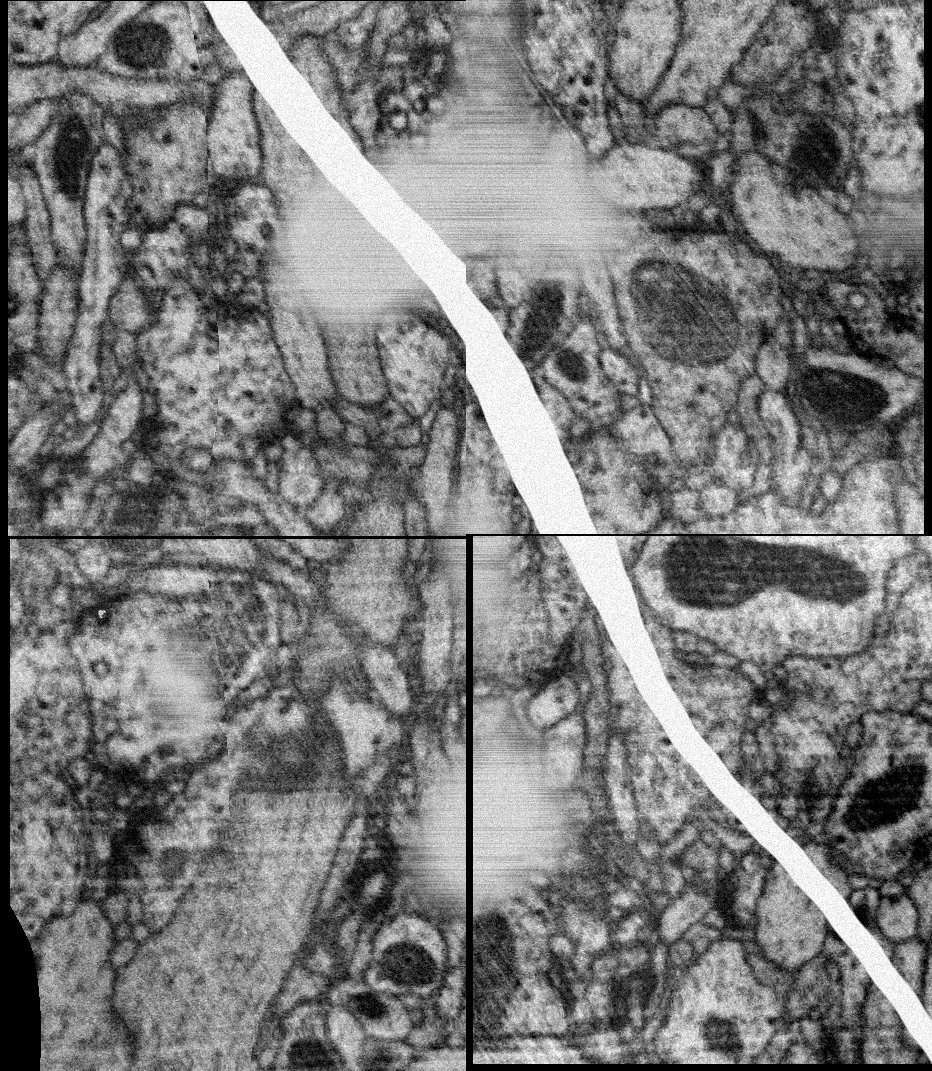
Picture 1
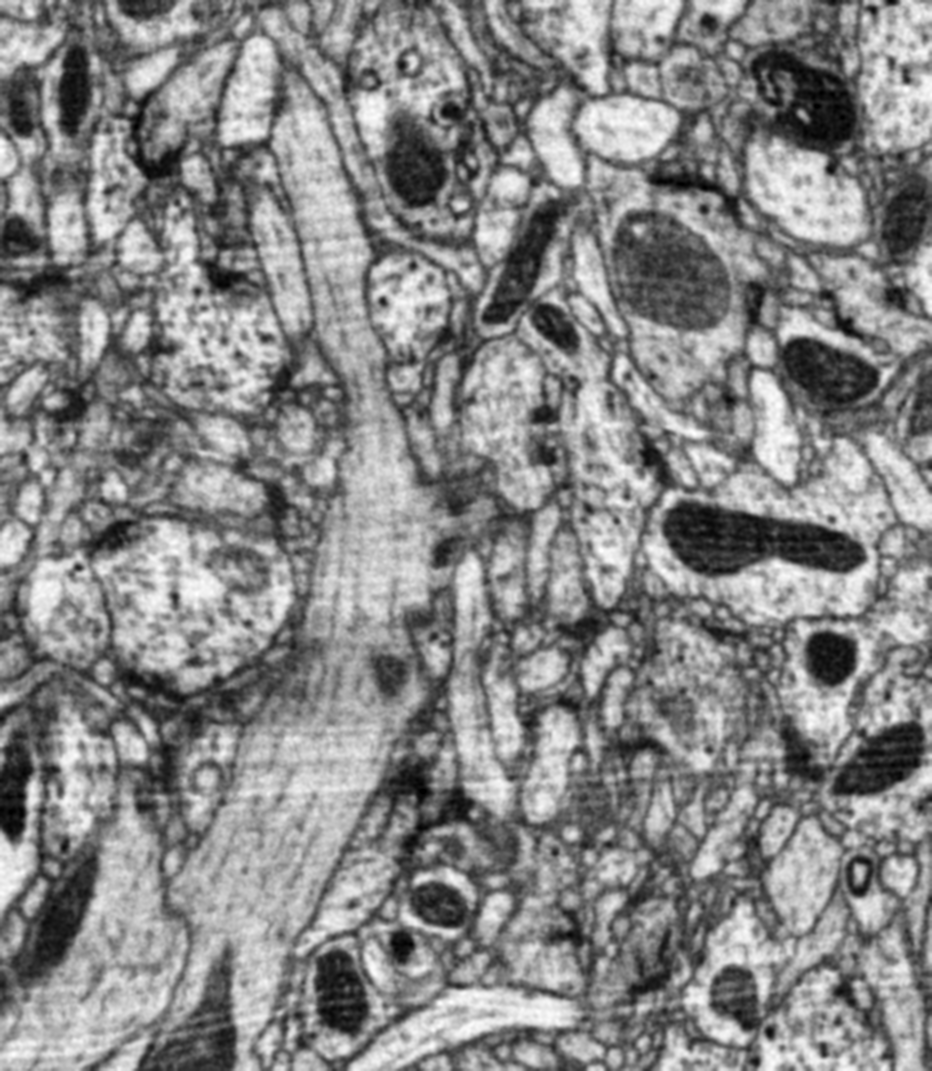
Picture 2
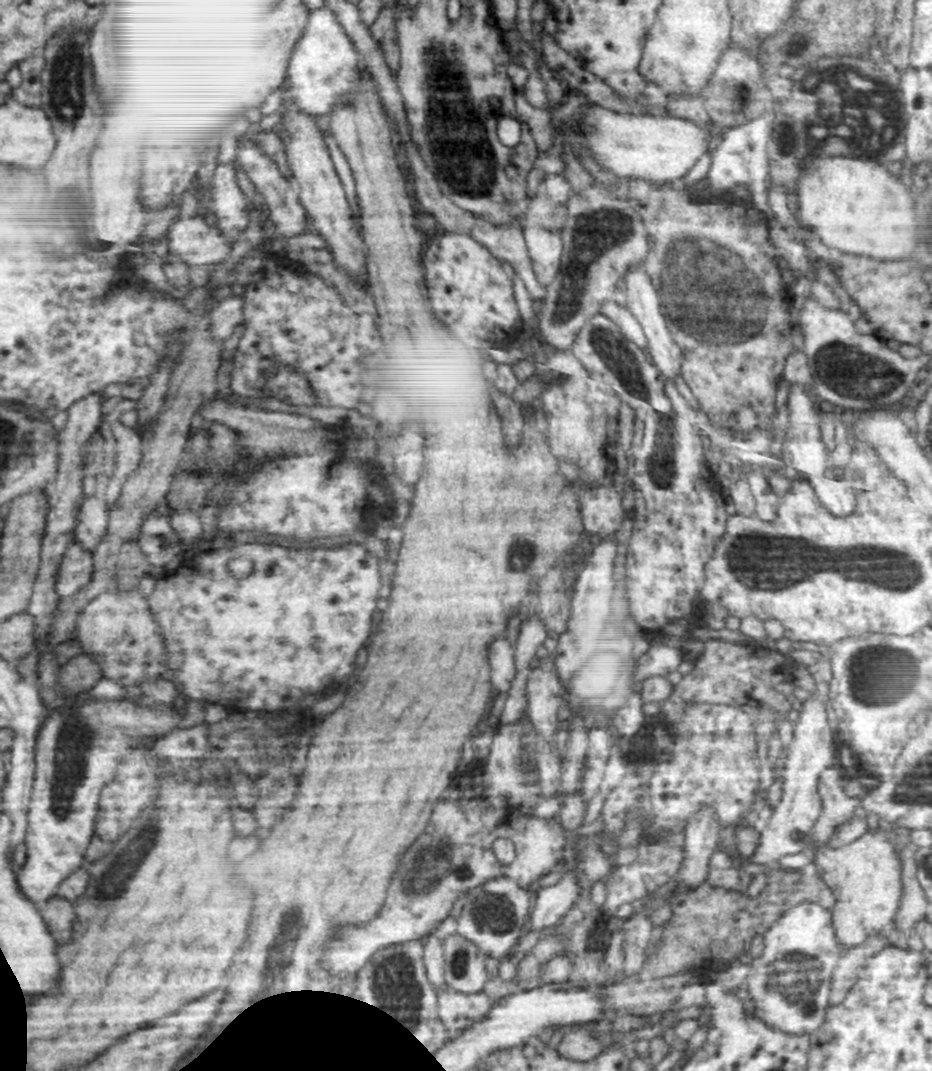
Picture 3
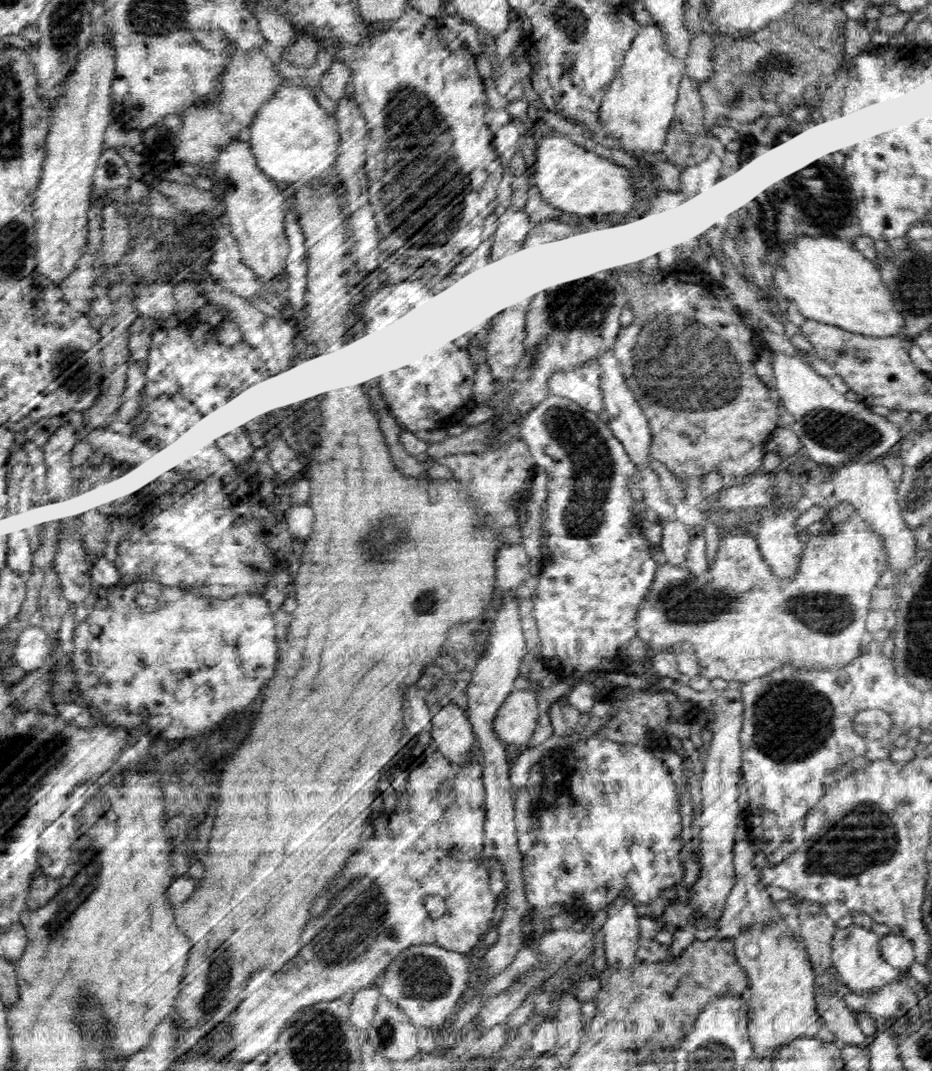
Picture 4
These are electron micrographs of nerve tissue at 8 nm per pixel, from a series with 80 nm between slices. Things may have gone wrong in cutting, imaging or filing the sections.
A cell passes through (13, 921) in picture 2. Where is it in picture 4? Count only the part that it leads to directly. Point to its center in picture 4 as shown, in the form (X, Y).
(3, 974)

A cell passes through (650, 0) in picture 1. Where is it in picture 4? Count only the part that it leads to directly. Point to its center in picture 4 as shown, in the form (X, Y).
(638, 110)

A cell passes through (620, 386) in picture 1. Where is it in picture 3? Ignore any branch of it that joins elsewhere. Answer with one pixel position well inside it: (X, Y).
(625, 320)

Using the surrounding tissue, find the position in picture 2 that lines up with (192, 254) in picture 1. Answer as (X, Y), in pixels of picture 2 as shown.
(191, 195)

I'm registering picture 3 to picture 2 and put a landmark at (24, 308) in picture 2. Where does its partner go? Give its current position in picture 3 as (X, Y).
(93, 317)

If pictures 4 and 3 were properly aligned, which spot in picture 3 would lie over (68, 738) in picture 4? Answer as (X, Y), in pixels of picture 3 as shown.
(136, 705)

